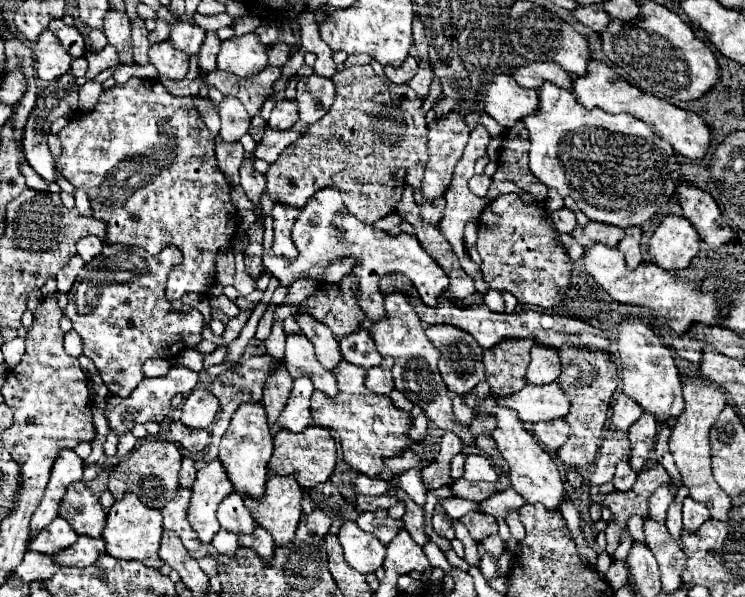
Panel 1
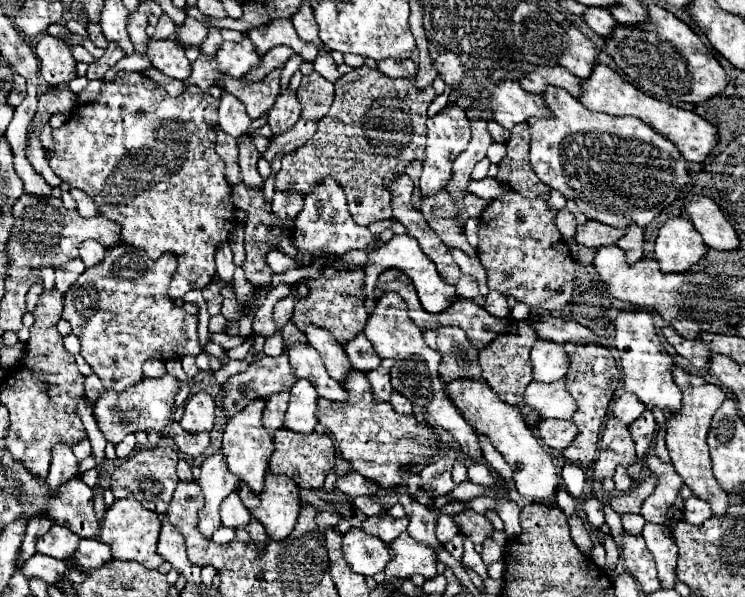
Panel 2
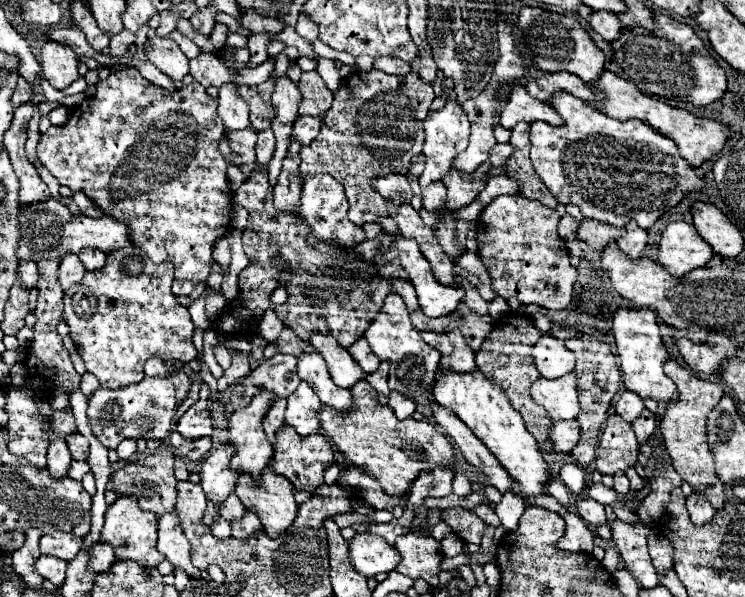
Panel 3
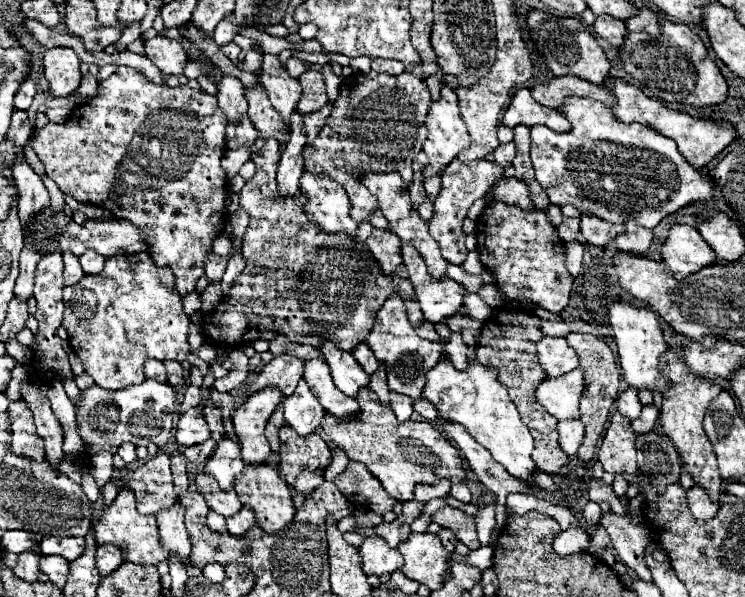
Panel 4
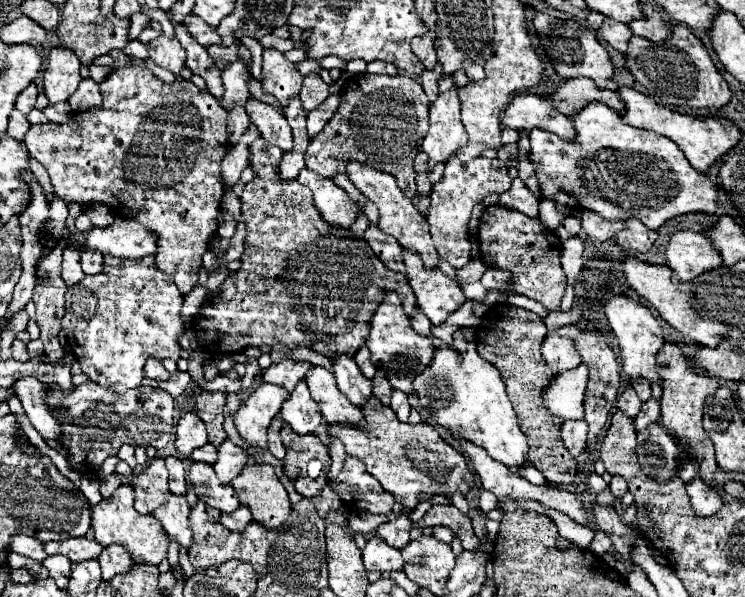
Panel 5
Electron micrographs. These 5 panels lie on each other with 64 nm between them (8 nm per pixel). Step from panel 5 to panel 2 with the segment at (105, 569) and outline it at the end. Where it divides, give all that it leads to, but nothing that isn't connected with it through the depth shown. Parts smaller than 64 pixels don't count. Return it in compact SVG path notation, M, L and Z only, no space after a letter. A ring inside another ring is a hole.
M80 540L74 556L72 556L72 564L76 564L78 568L98 568L104 562L112 560L110 548L108 544L100 542L100 540Z

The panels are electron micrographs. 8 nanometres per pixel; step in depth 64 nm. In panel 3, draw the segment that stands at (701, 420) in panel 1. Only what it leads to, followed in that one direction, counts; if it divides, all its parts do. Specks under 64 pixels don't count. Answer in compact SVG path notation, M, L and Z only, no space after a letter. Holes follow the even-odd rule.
M676 360L666 362L664 372L672 378L672 382L678 386L678 392L680 392L678 402L668 404L668 410L660 420L660 432L664 438L664 446L672 458L672 466L680 474L680 478L684 482L688 482L694 492L704 494L710 500L712 508L716 508L716 512L718 512L726 504L726 498L724 498L724 486L718 480L716 470L714 470L712 452L706 444L706 420L708 420L708 414L712 412L712 408L724 396L724 388L720 384L714 384L714 382L694 376L694 372L690 368L682 366Z

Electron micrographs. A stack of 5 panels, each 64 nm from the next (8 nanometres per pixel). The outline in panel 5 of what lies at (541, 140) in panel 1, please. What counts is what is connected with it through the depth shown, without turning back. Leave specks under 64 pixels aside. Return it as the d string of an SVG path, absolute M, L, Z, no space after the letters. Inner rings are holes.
M598 102L586 104L584 108L576 110L570 118L576 128L576 140L560 140L560 136L552 132L544 132L540 128L534 128L530 132L530 142L532 142L530 160L536 168L536 176L544 198L554 200L556 204L570 206L578 212L588 208L592 212L598 212L606 220L638 218L650 230L658 230L666 220L680 214L716 212L714 182L706 174L694 170L672 140L664 136L656 136L654 132L648 132L644 128L624 124L618 112Z

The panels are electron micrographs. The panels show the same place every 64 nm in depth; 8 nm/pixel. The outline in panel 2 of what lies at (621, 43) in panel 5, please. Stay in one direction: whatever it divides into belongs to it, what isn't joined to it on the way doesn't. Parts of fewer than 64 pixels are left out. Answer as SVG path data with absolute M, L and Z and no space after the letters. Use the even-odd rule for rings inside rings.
M586 8L586 12L582 14L582 20L598 34L598 36L610 36L612 28L616 26L616 20L612 18L612 14L606 8Z

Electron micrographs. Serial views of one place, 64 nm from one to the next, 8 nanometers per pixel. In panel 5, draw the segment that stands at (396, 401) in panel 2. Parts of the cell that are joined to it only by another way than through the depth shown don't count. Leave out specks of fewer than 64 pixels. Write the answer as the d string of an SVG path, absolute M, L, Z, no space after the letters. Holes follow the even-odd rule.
M394 390L392 392L392 404L390 408L396 412L398 420L400 422L408 422L408 416L410 416L410 404L408 404L408 396L400 390Z

